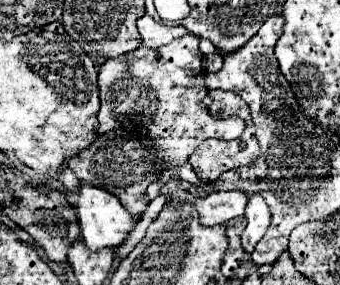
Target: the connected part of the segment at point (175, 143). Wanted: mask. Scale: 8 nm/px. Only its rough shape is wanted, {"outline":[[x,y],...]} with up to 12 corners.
{"outline":[[200,38],[106,60],[98,132],[148,130],[158,178],[206,138]]}

